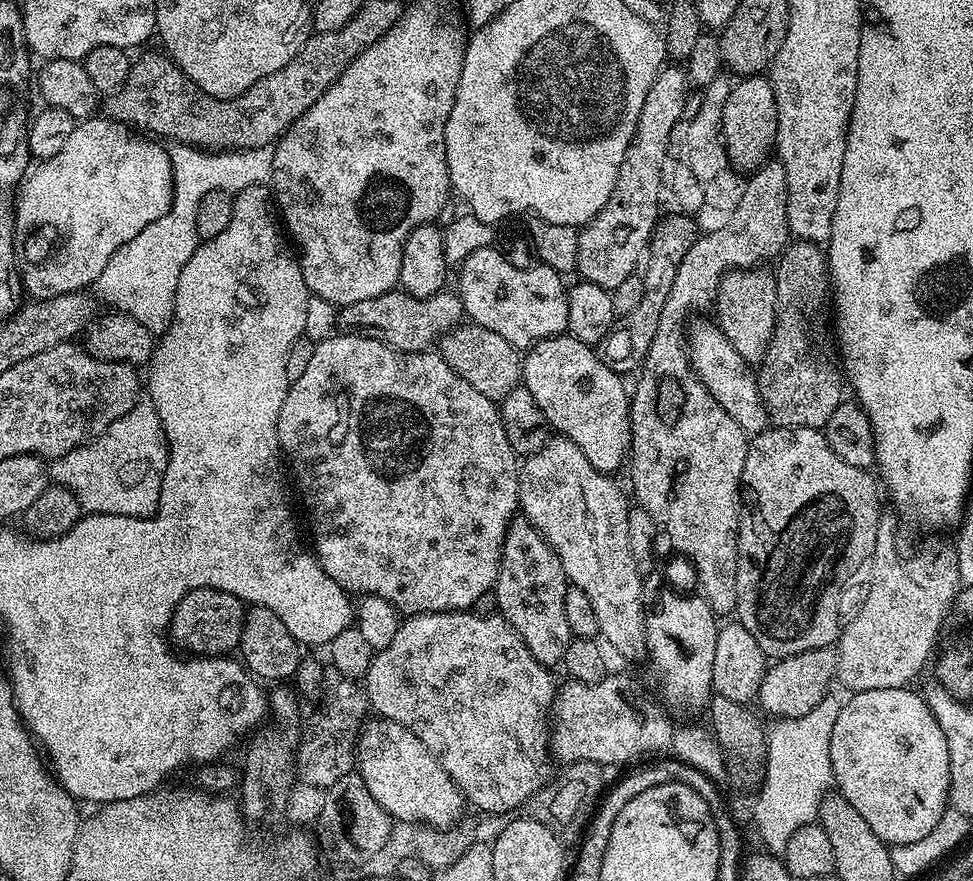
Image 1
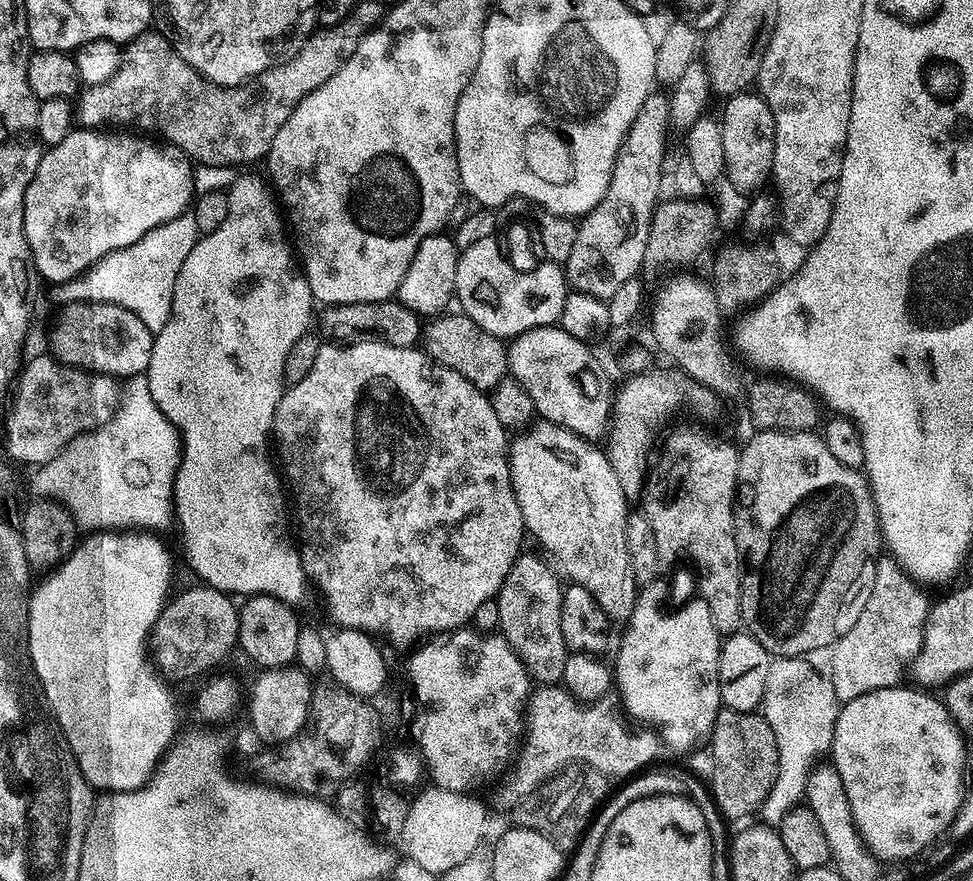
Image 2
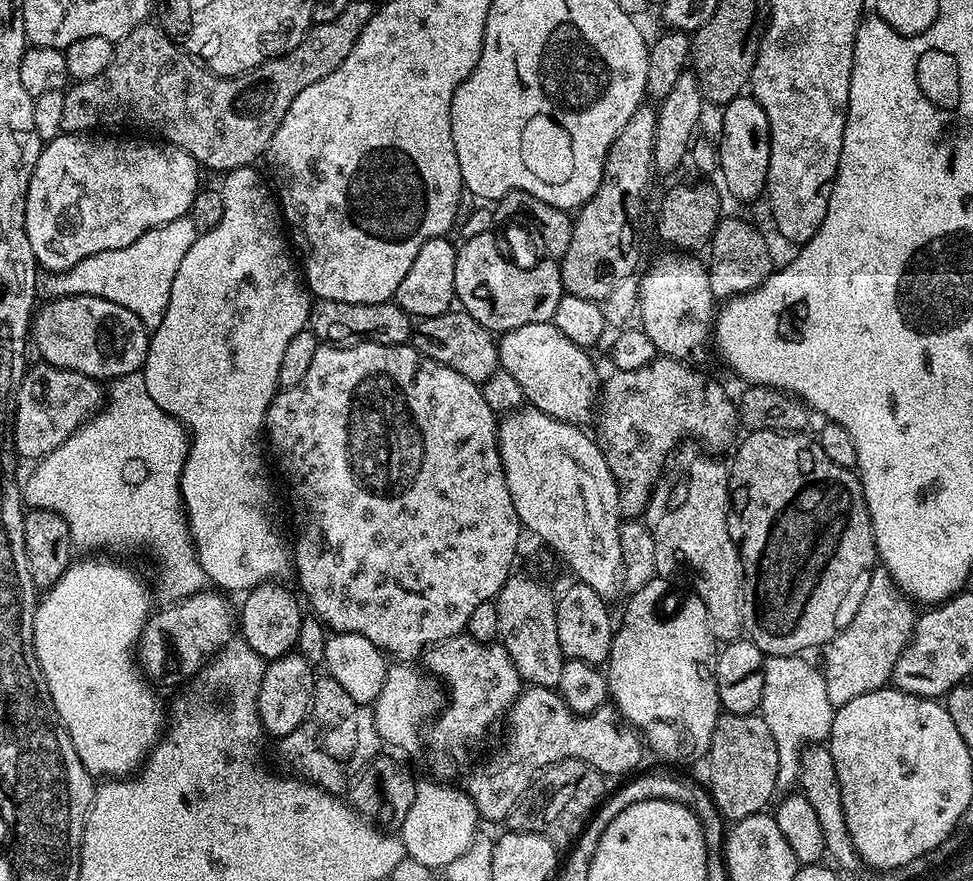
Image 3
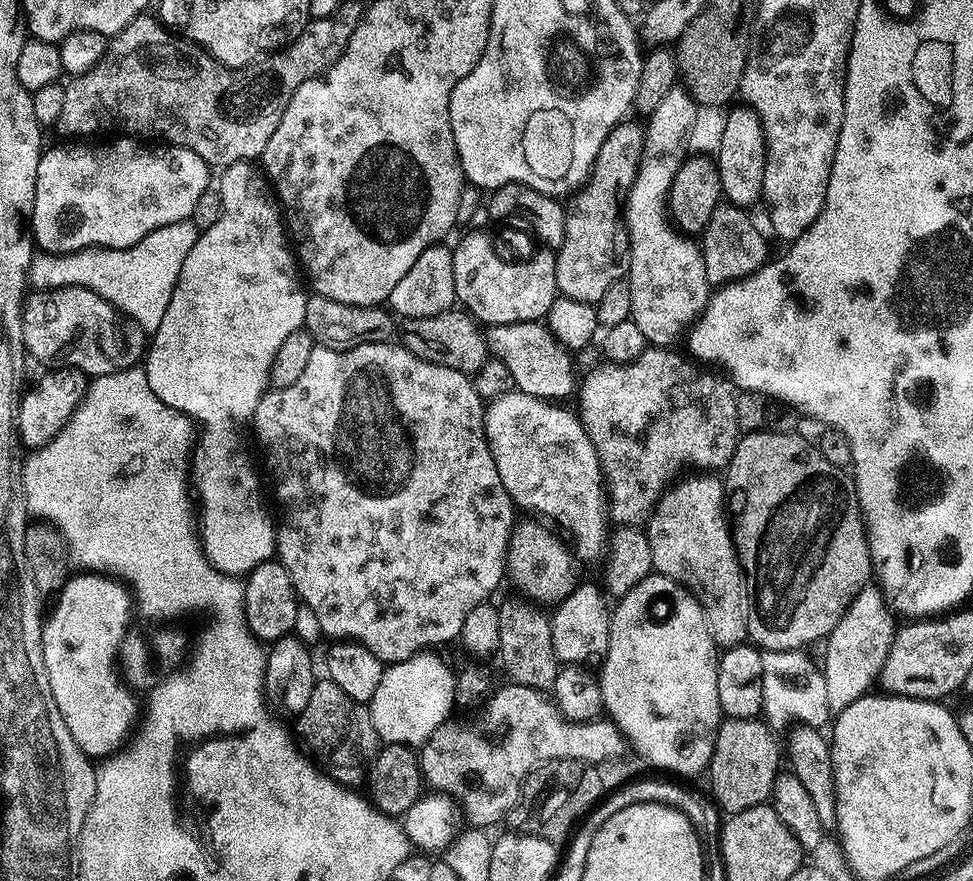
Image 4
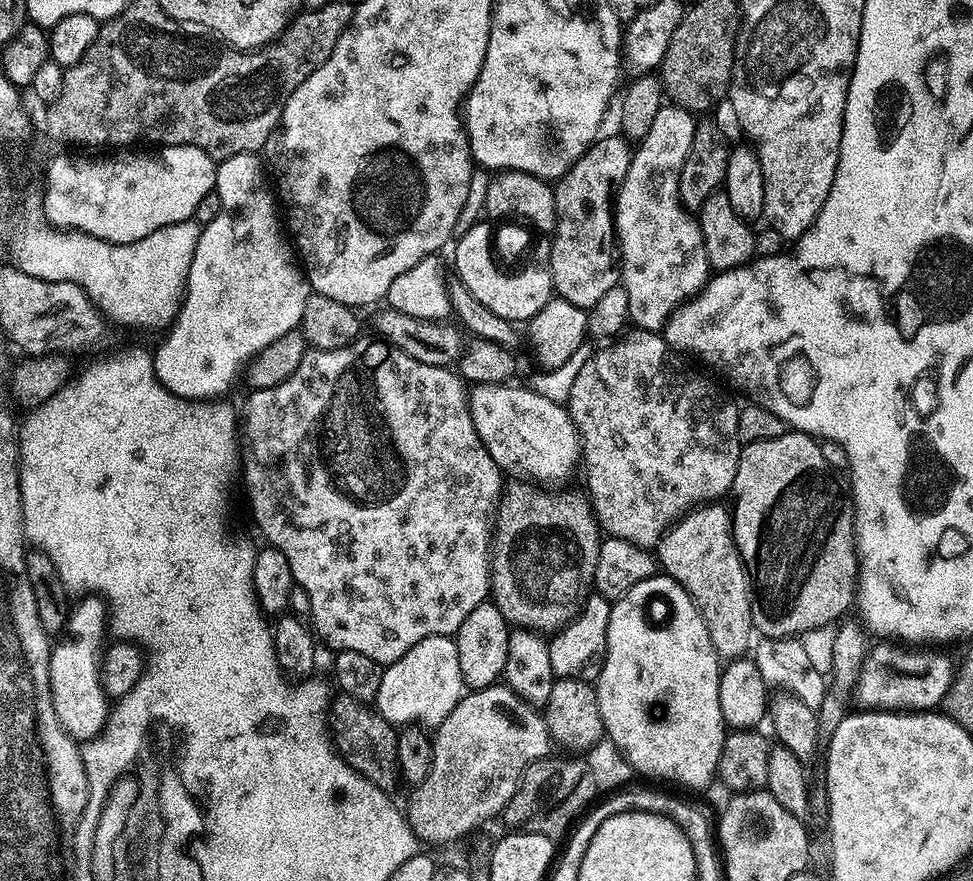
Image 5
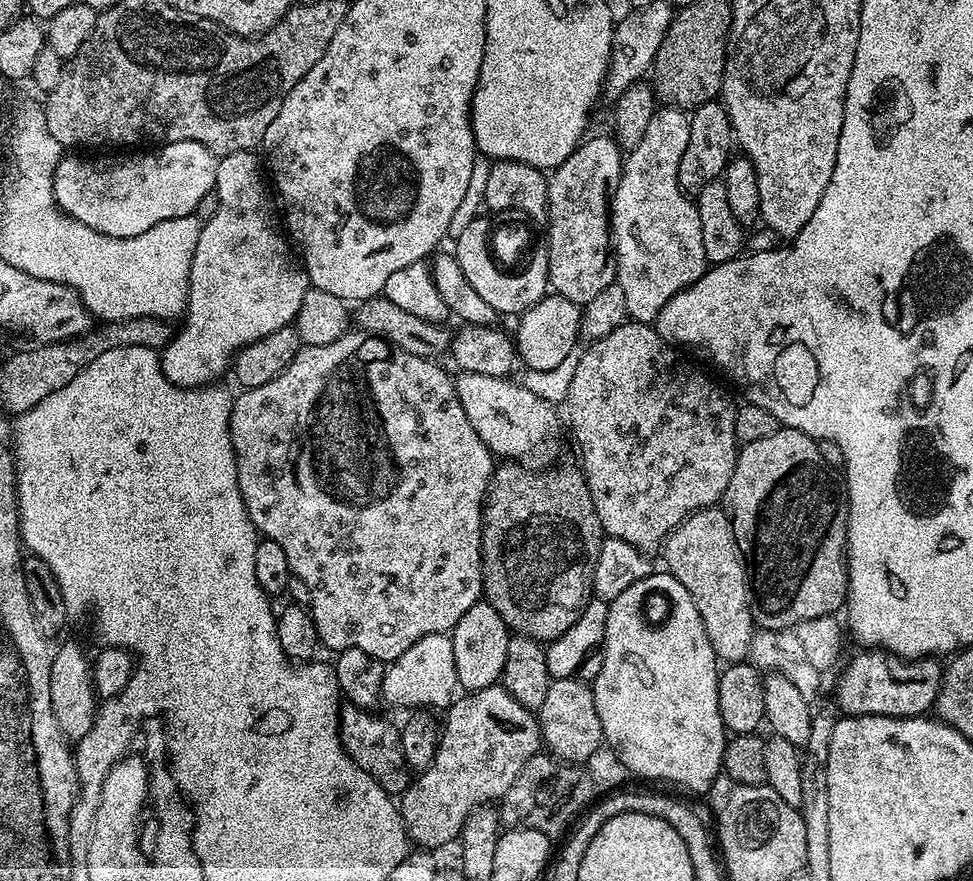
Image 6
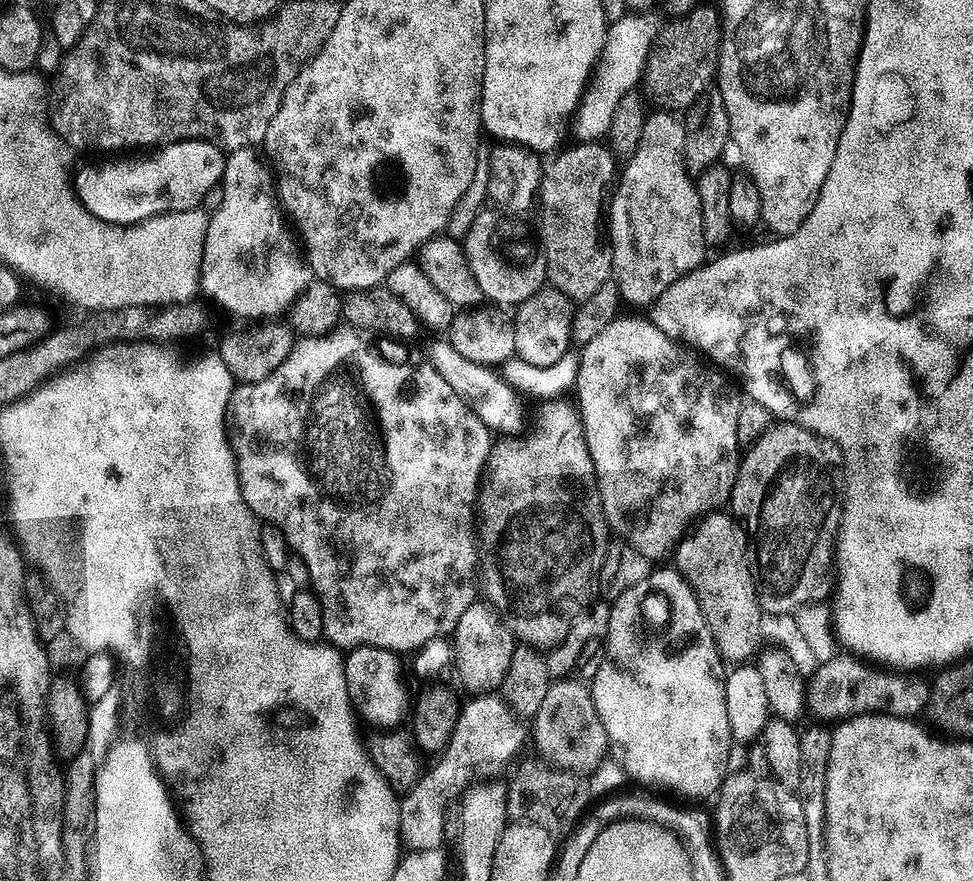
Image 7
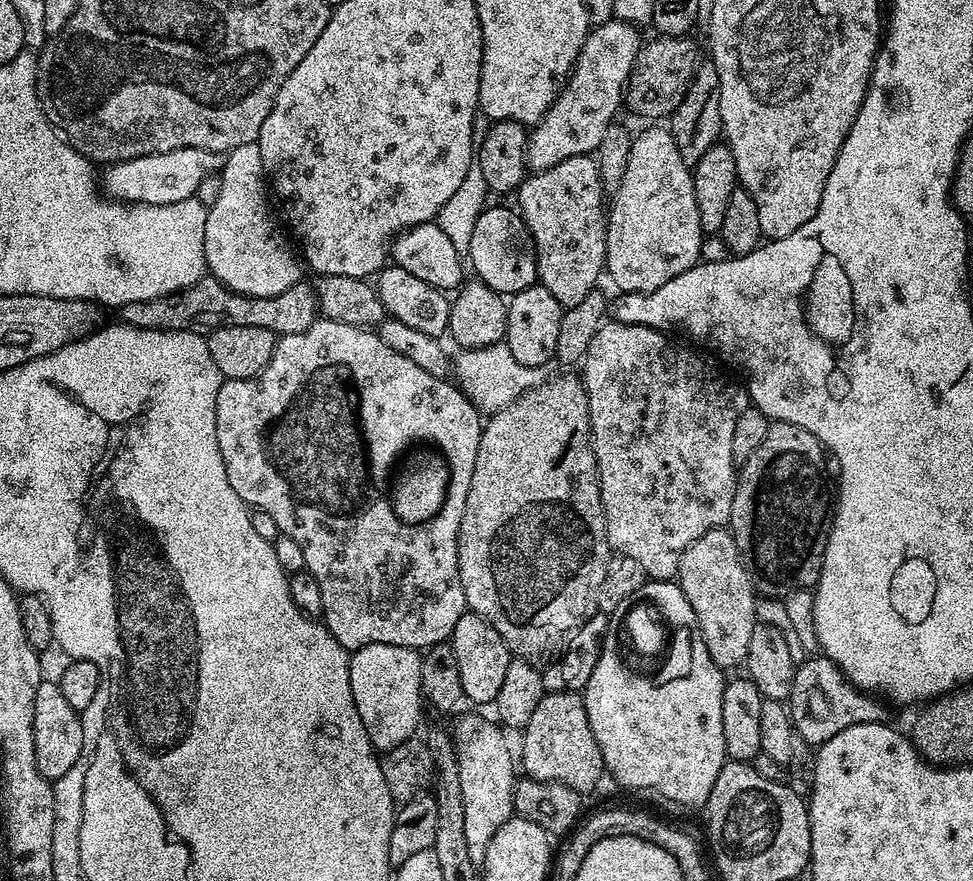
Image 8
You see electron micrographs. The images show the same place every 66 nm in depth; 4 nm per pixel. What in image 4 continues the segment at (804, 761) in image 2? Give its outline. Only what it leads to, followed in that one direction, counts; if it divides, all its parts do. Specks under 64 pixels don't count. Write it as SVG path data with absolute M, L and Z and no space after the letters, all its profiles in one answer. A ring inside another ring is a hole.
M793 650L764 652L762 655L762 666L764 667L762 716L773 729L779 730L778 728L784 727L787 729L795 722L796 724L808 724L811 728L820 730L825 727L824 723L825 725L829 723L830 713L826 706L824 673L817 663L815 666L806 653L807 651L804 650Z

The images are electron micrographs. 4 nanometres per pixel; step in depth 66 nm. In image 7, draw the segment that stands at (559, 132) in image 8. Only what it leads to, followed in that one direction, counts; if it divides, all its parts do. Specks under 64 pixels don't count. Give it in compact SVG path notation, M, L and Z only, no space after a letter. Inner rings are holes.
M625 14L609 23L604 48L601 49L591 77L580 95L580 105L570 117L570 132L572 128L577 141L600 142L607 137L618 102L641 83L650 46L660 33L661 27L661 21L656 21L652 14Z

